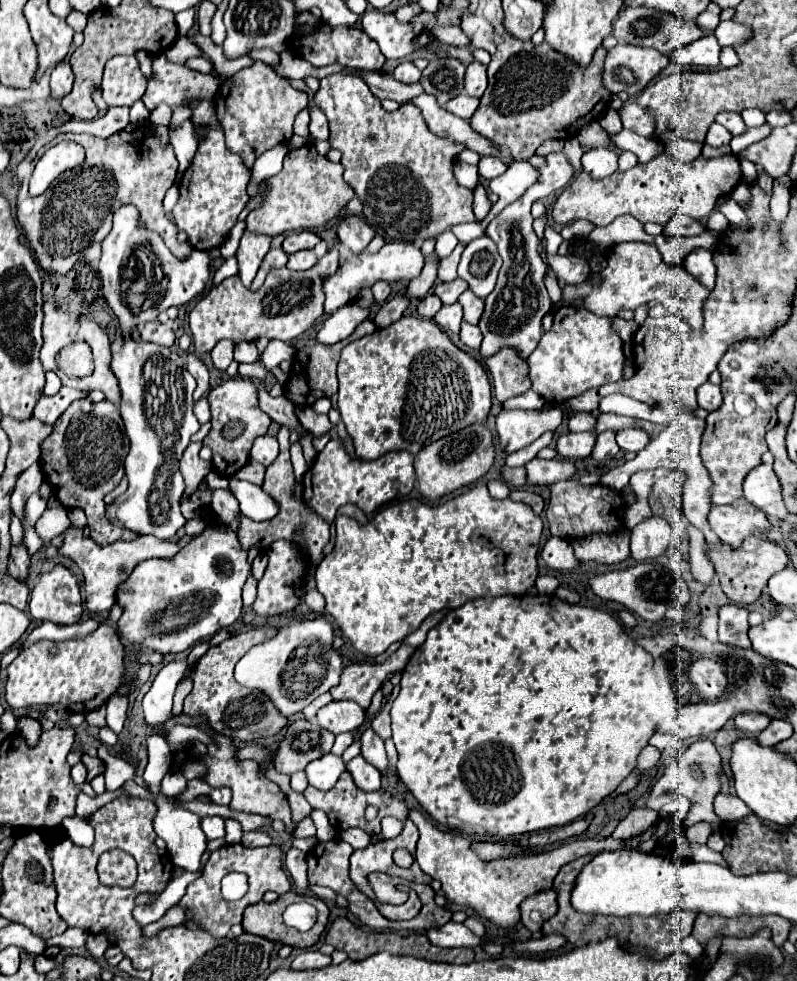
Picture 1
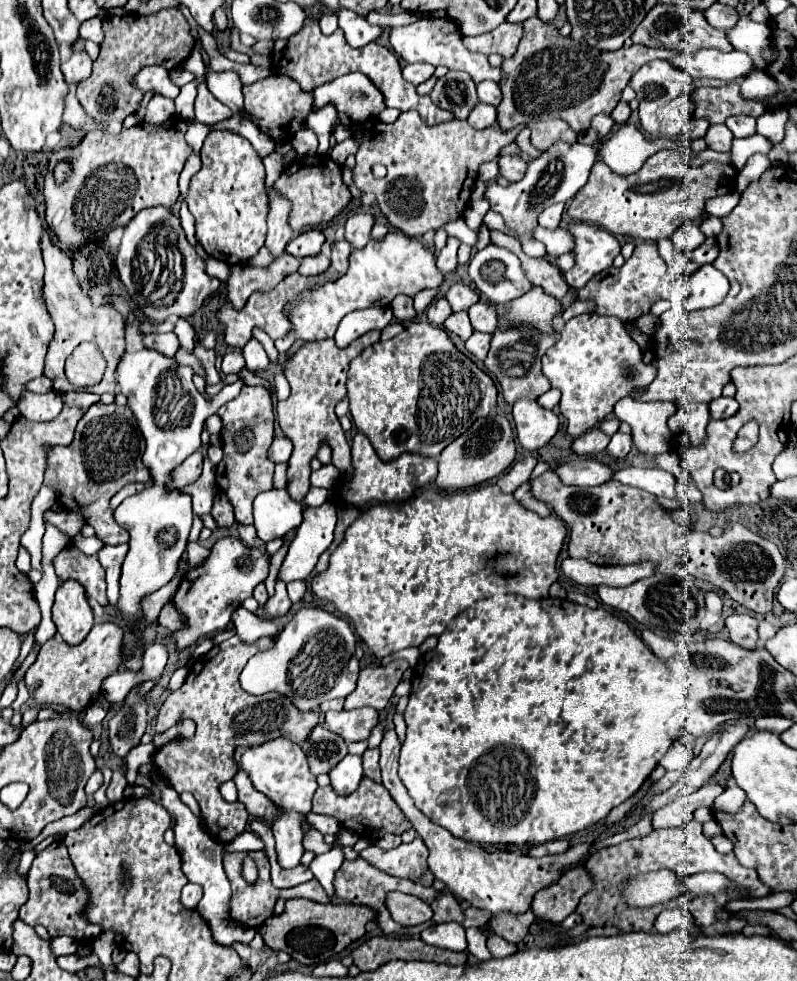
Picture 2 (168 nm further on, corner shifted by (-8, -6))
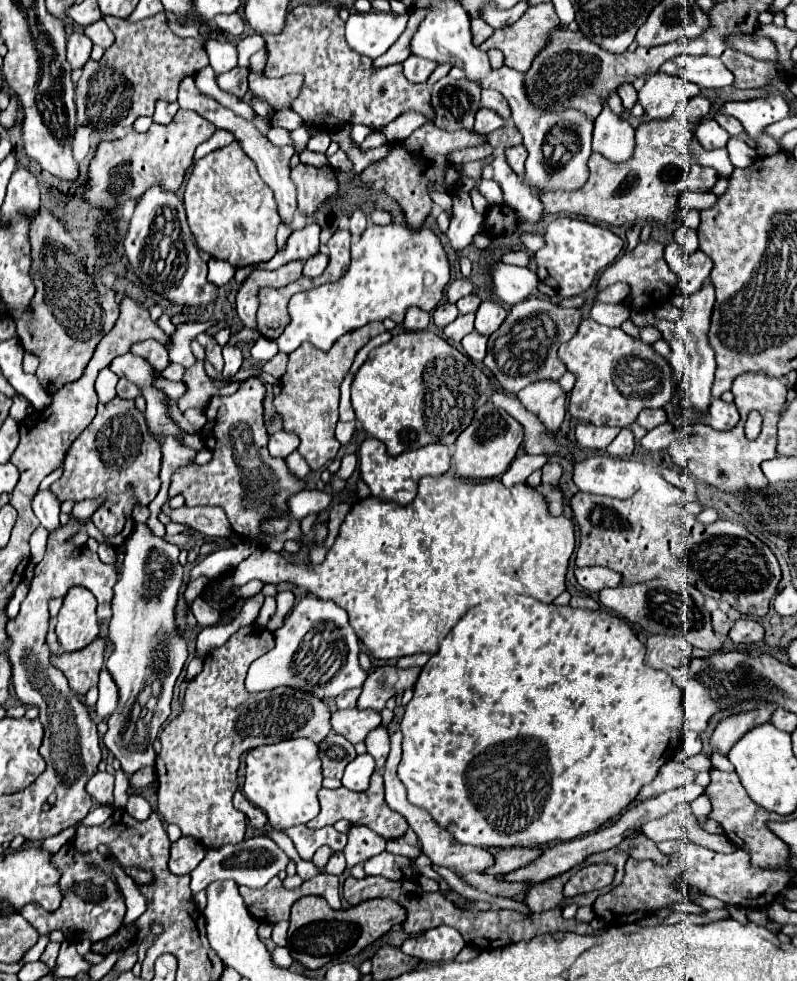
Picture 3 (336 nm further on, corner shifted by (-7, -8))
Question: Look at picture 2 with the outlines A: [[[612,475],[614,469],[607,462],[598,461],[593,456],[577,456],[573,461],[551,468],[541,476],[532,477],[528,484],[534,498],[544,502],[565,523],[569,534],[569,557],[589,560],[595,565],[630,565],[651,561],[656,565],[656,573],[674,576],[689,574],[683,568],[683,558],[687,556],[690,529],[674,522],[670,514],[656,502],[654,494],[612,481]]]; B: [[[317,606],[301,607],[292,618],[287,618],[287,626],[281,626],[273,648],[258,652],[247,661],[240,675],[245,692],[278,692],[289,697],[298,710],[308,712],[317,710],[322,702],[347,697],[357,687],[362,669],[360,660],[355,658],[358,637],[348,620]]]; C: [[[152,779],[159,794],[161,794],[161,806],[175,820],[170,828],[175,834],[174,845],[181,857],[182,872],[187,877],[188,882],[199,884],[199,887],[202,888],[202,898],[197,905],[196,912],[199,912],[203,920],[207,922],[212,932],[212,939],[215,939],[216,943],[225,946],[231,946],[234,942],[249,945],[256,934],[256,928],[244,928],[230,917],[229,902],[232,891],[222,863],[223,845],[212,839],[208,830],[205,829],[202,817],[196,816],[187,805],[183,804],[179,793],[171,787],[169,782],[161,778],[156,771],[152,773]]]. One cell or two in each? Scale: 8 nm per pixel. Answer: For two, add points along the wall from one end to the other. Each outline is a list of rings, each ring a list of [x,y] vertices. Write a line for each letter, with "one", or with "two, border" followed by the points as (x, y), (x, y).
A: two, border (554, 469), (553, 471), (558, 479), (562, 483), (569, 485), (594, 486), (611, 481)
B: one
C: one

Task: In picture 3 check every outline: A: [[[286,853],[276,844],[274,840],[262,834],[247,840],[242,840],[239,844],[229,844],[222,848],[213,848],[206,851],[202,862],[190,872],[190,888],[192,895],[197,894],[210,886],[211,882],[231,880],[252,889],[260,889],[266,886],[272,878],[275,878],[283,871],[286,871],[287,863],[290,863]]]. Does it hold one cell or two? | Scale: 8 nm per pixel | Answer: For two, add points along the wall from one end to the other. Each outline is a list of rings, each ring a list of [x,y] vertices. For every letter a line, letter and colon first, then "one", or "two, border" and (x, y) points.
A: one

